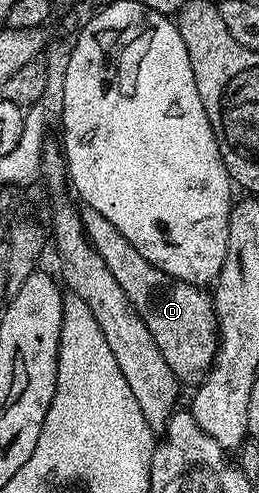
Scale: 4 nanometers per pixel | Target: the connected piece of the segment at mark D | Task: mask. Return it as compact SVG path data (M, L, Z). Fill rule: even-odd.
M85 208L81 212L81 221L85 224L85 233L89 235L93 249L99 258L103 258L103 262L107 262L107 270L111 270L115 282L123 286L127 298L131 298L131 306L135 306L139 318L143 318L143 326L151 330L151 338L155 338L155 346L159 346L159 354L163 354L167 366L171 366L182 385L200 384L213 364L213 355L217 353L217 315L213 309L212 295L204 287L176 280L171 278L171 274L163 274L163 270L151 266L151 262L147 262L147 258L143 258L143 254L139 254L139 250L135 250L135 246L131 246L131 242L127 242L127 238L123 238L123 234L119 234L119 230L115 230L115 226L99 214L99 210Z

